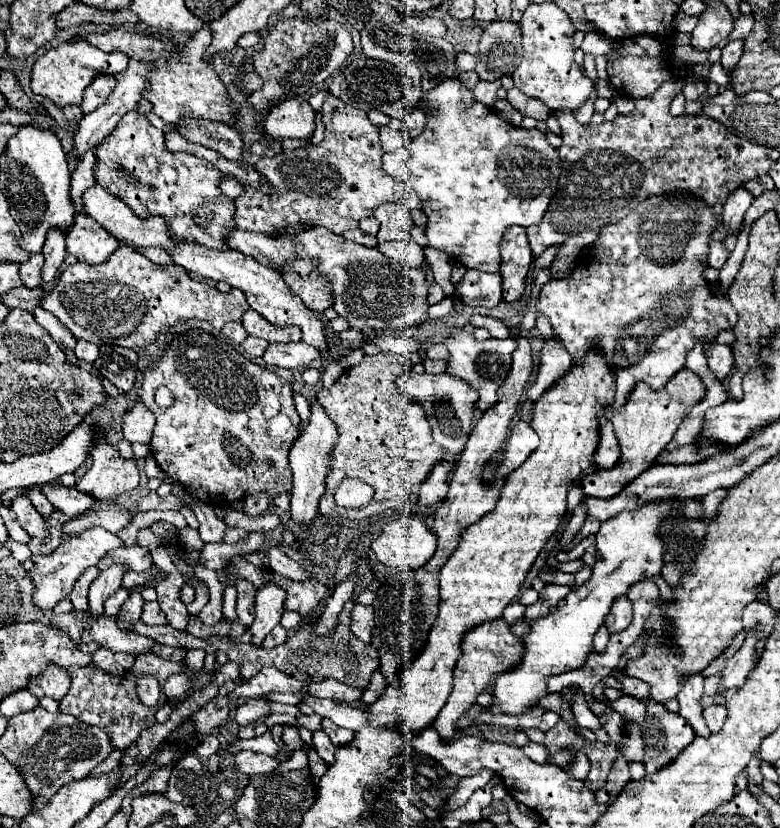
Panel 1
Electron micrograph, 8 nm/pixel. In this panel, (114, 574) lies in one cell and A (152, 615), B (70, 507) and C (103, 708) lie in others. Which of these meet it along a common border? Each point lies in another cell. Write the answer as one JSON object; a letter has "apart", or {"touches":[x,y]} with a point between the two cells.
{"A":"apart","B":"apart","C":"apart"}

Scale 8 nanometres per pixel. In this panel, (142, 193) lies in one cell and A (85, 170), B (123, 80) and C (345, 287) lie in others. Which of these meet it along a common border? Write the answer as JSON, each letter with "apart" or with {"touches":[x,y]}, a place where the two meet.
{"A":{"touches":[94,166]},"B":{"touches":[114,126]},"C":{"touches":[228,236]}}

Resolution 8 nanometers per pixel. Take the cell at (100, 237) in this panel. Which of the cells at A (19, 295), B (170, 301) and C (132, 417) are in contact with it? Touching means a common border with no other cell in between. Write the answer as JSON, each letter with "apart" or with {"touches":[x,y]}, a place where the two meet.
{"A":"apart","B":{"touches":[102,262]},"C":"apart"}

